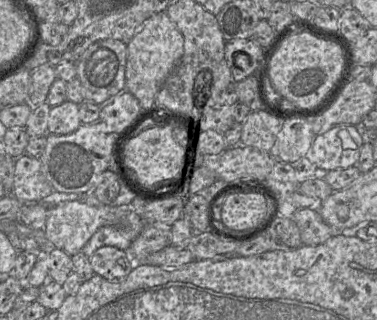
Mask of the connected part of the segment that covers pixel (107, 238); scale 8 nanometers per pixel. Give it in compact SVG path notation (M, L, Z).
M137 213L127 214L125 218L121 218L119 226L105 226L98 229L81 252L90 257L103 246L127 250L133 239L142 231L144 223Z

